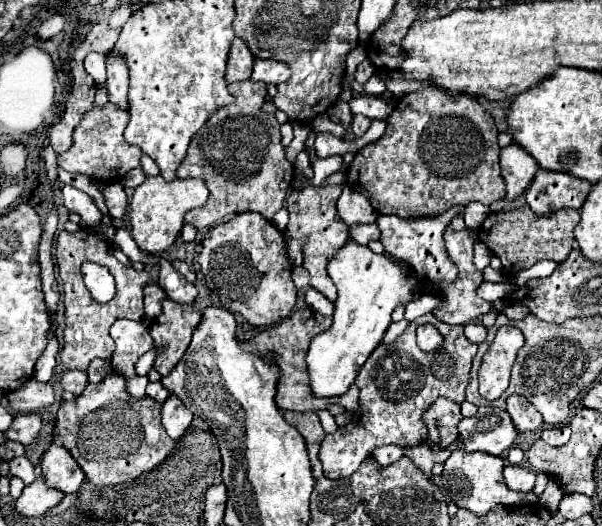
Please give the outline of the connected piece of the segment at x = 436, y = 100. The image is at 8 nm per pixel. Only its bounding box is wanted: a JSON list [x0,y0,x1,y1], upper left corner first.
[347,88,505,218]

